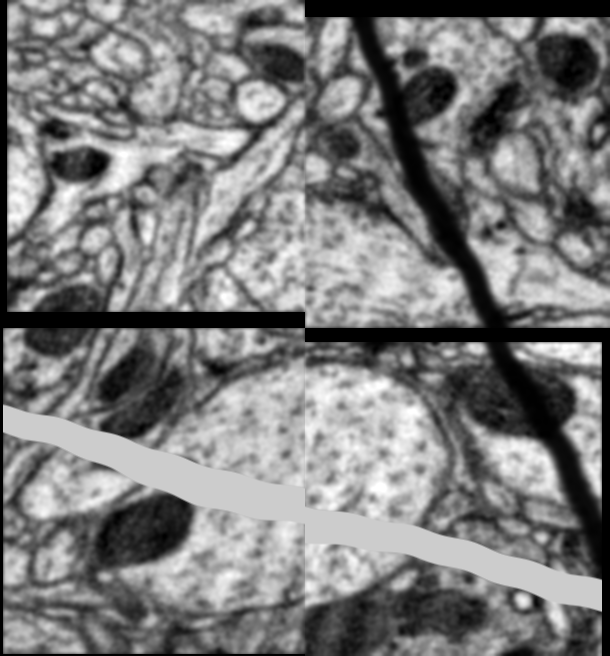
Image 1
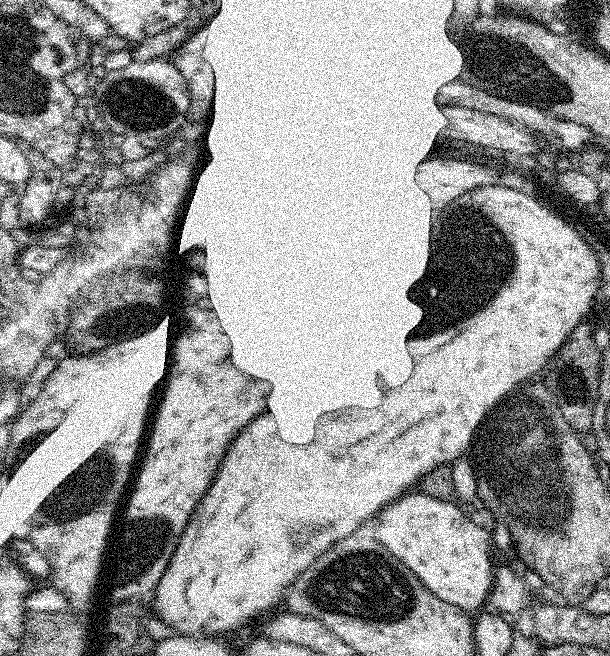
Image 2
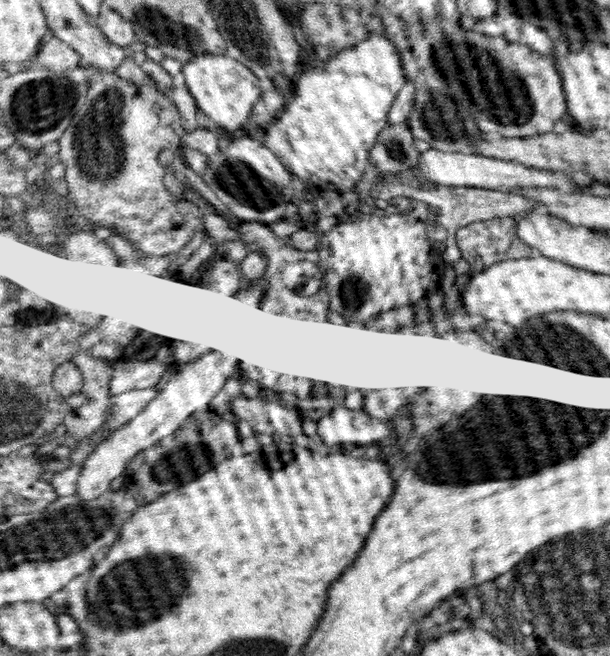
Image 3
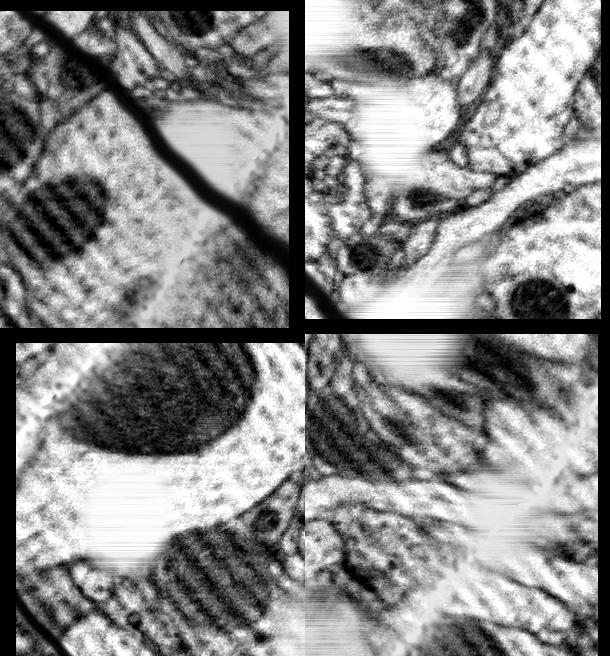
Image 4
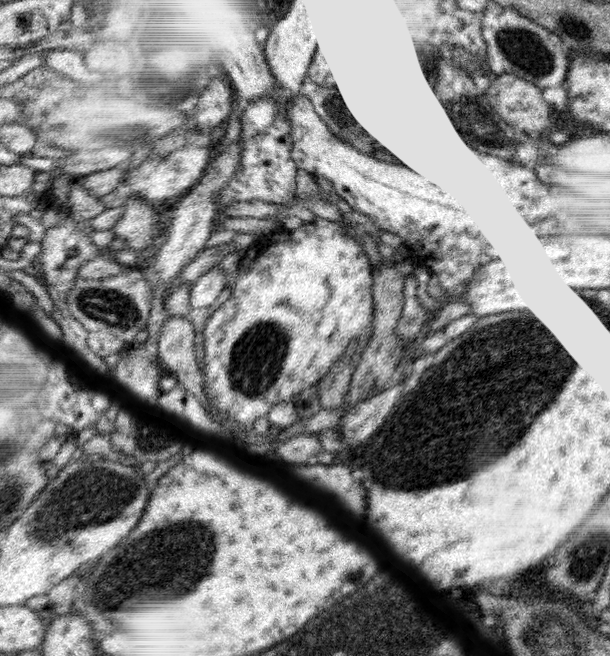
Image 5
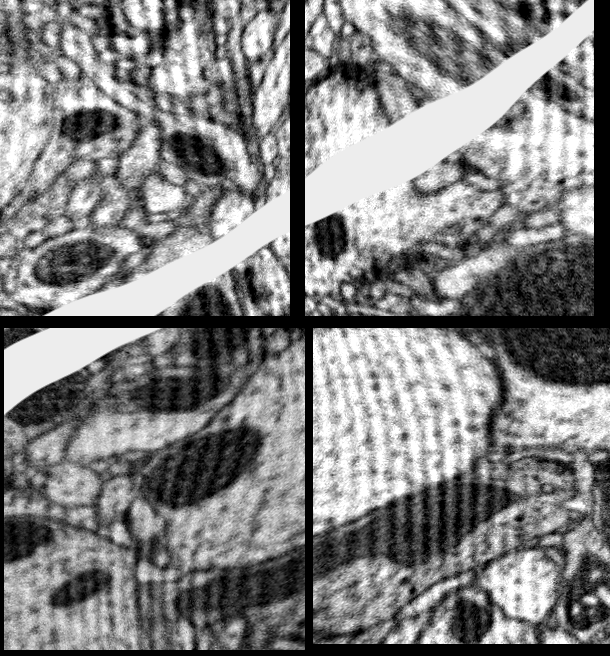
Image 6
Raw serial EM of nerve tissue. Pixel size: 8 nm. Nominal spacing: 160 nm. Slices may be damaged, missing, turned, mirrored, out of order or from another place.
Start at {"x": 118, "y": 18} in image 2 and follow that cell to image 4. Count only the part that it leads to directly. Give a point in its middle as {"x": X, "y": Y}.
{"x": 425, "y": 112}

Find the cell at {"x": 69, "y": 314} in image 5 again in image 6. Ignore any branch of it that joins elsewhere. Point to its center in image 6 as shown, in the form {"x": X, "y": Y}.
{"x": 163, "y": 198}

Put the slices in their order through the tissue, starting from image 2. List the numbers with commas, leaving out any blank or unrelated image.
2, 3, 4, 5, 6, 1

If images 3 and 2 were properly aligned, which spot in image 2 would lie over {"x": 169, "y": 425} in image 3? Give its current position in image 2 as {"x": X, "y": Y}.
{"x": 118, "y": 280}

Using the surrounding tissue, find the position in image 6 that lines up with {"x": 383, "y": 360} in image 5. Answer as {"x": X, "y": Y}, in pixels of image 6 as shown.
{"x": 429, "y": 248}

